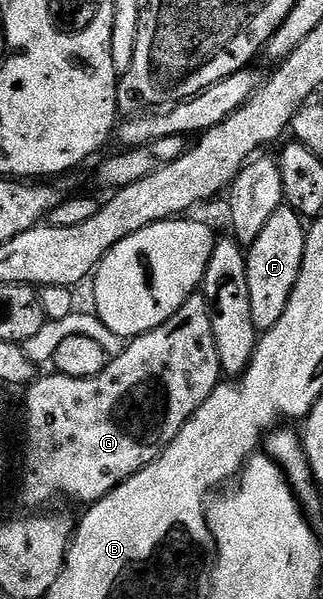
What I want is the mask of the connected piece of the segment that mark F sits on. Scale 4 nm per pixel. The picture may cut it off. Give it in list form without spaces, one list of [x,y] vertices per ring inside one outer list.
[[[283,205],[271,221],[263,225],[263,233],[259,233],[247,249],[247,293],[251,295],[251,321],[258,332],[270,331],[275,321],[283,317],[287,301],[291,301],[291,293],[295,289],[295,281],[299,281],[299,269],[303,265],[306,234],[307,227],[302,216],[292,207]]]

